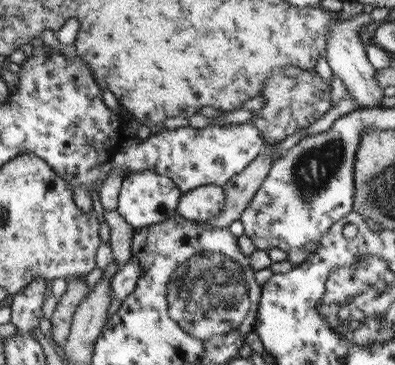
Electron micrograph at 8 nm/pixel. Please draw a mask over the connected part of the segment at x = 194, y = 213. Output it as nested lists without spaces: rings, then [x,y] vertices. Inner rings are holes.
[[[207,185],[182,193],[178,213],[190,221],[203,222],[217,216],[225,206],[222,186]]]

